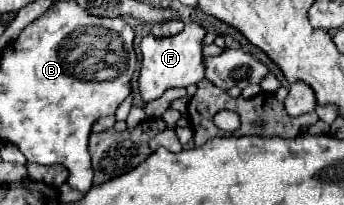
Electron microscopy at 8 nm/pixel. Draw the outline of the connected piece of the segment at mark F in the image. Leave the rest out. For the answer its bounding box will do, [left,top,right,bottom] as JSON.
[139,24,205,102]

